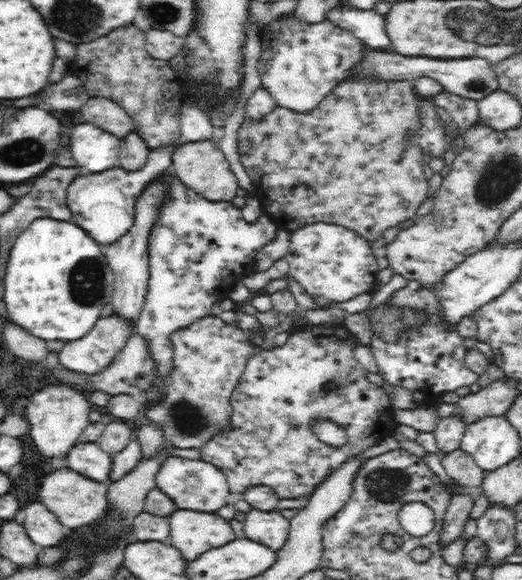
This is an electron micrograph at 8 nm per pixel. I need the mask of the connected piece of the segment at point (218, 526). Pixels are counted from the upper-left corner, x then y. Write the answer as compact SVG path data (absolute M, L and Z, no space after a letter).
M178 509L169 516L168 542L181 552L187 562L196 560L201 554L208 552L208 549L218 548L236 539L236 534L228 521L214 513Z

